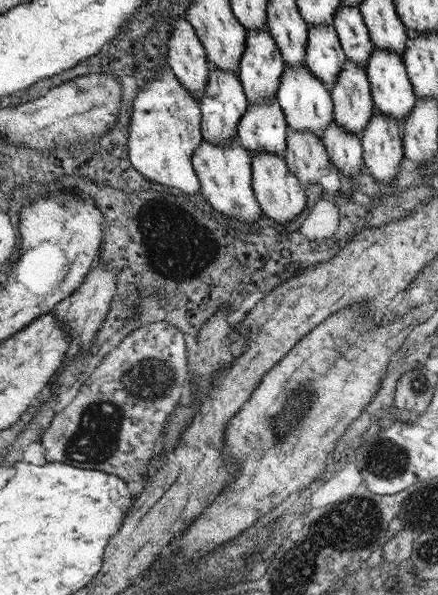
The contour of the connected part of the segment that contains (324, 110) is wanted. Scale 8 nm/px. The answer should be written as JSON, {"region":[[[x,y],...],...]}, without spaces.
{"region":[[[306,65],[302,67],[286,67],[282,71],[282,83],[276,93],[276,101],[280,105],[280,111],[284,115],[284,123],[294,131],[312,131],[322,139],[326,127],[334,123],[334,103],[332,103],[332,91],[310,73]]]}

